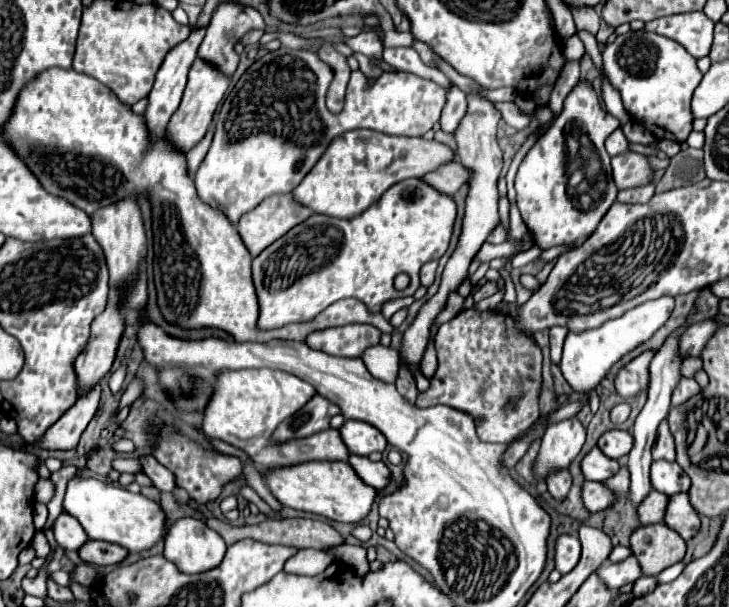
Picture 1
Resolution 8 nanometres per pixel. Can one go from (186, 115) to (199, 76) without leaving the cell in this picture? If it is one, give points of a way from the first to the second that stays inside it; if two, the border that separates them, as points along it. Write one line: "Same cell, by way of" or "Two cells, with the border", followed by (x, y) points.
Same cell, by way of (204, 90)

